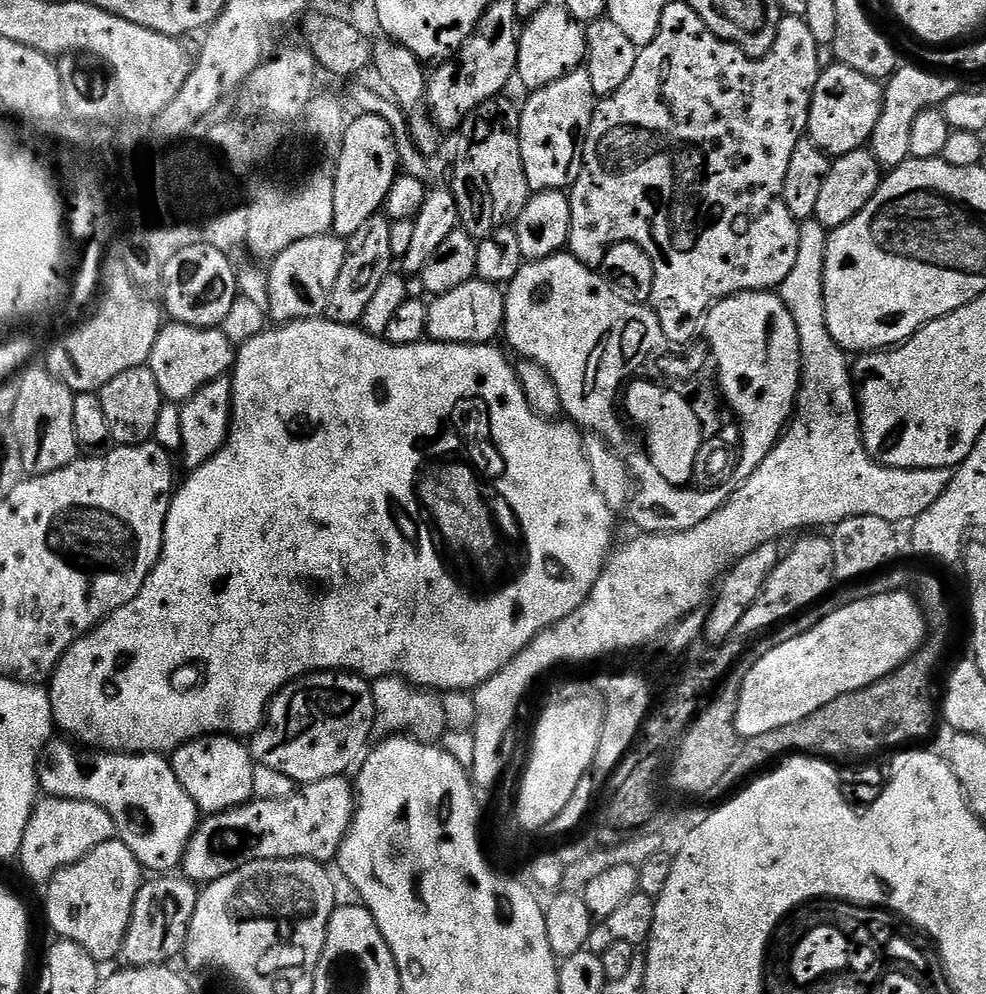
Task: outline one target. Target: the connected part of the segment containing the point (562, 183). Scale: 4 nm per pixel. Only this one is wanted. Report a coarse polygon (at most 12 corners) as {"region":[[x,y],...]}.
{"region":[[578,67],[520,108],[533,193],[571,189],[598,103]]}

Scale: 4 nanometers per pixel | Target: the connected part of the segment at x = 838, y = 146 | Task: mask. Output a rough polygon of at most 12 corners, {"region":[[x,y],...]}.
{"region":[[839,62],[814,86],[807,139],[829,157],[861,151],[881,81]]}

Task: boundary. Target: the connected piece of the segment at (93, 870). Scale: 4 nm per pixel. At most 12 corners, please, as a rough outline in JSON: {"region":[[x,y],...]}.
{"region":[[119,838],[48,881],[48,924],[97,962],[124,945],[145,869]]}

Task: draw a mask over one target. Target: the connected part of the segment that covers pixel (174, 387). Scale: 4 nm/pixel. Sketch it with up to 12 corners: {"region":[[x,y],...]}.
{"region":[[168,322],[146,366],[183,405],[227,377],[233,341],[219,327]]}

